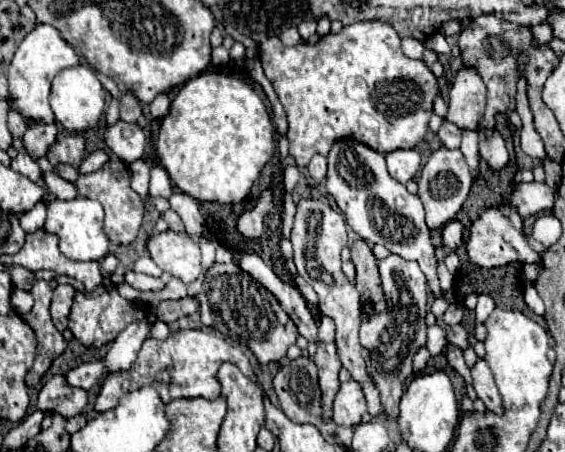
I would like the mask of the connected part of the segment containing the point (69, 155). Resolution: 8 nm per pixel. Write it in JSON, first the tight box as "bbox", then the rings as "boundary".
{"bbox":[47,133,87,169],"boundary":[[[67,133],[61,135],[47,151],[47,159],[57,165],[57,163],[69,163],[75,169],[81,165],[87,149],[87,139],[81,133]]]}

